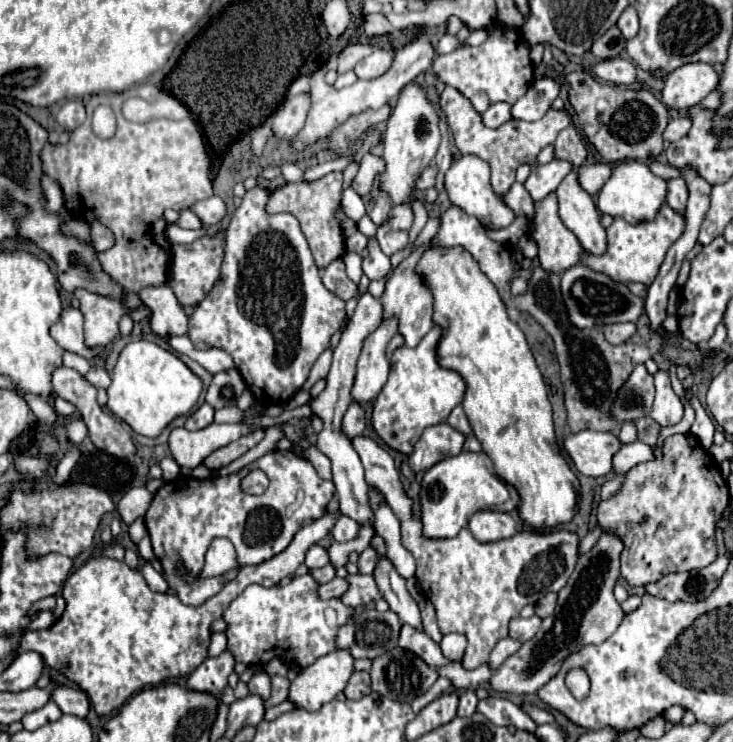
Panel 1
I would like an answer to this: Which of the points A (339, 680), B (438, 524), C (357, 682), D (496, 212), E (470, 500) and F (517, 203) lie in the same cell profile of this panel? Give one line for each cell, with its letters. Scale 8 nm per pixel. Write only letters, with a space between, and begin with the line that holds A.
A
B E
C
D
F

